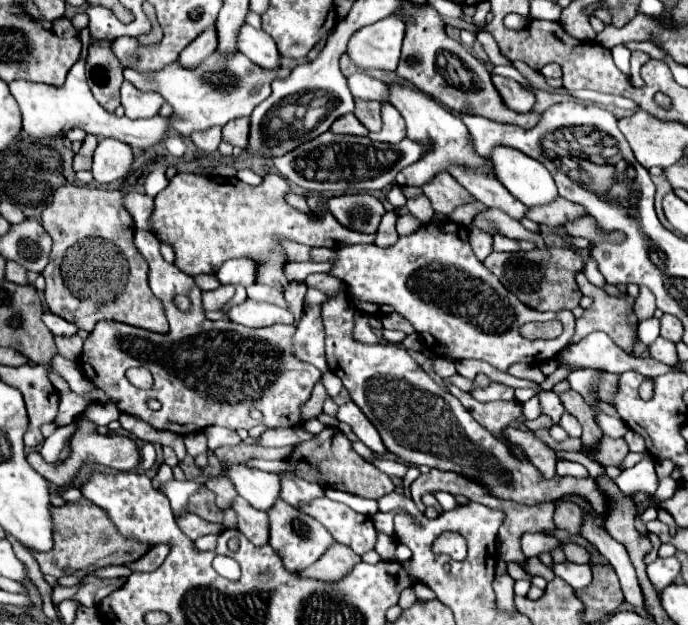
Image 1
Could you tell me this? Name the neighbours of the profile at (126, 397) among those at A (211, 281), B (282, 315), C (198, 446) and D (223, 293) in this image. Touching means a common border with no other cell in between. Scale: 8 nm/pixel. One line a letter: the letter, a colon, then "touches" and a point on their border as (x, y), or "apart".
A: touches (196, 284)
B: touches (259, 327)
C: touches (192, 431)
D: touches (201, 301)

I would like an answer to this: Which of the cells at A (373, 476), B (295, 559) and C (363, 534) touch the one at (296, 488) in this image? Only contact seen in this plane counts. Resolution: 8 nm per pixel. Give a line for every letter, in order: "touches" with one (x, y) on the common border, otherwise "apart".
A: touches (307, 479)
B: touches (287, 502)
C: touches (310, 500)

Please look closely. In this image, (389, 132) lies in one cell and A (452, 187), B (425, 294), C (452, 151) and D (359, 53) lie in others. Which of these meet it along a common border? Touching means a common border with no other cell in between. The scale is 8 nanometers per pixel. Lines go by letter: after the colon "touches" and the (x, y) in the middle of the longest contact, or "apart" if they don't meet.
A: apart
B: apart
C: touches (401, 115)
D: apart

